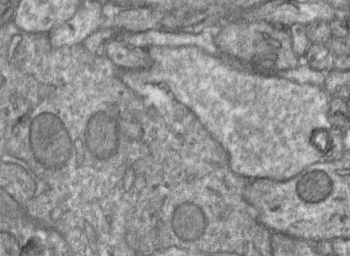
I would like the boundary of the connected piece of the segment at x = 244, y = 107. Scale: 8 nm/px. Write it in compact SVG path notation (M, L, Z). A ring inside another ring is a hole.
M152 46L146 51L152 60L152 66L144 70L122 70L121 80L123 83L140 97L146 97L149 93L154 92L155 85L167 88L172 97L178 103L184 105L193 112L211 136L225 149L229 155L229 166L236 175L247 179L266 178L284 182L301 173L306 167L324 160L324 153L316 149L310 143L311 135L315 130L324 129L329 131L333 127L329 120L331 97L324 87L313 84L299 84L285 78L265 75L264 72L238 70L224 64L221 60L205 53L196 46L183 46L177 48Z

